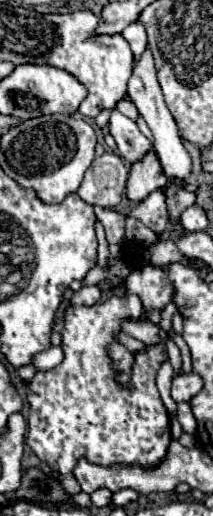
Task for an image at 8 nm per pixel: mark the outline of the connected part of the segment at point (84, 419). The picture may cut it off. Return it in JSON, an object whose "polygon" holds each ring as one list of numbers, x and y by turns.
{"polygon":[[122,295,110,297,104,303,96,303,92,307,70,307,64,317,64,331,62,331,62,345,64,345,64,361,48,371,38,371,36,377,28,385,28,439,26,443,32,451,50,465,50,469,58,471,62,477,64,489,74,495,74,479,72,469,78,459,88,459,90,463,110,467,110,465,138,465,142,469,158,467,168,453,168,445,172,441,170,435,170,417,160,401,160,393,156,387,156,373,166,361,166,341,168,333,160,329,160,343,146,345,144,351,134,351,134,365,130,371,130,385,122,385,116,381,116,371,112,367,112,357,108,355,108,347,118,343,118,333,122,333,122,321,140,319,142,317,142,303,136,295]]}

